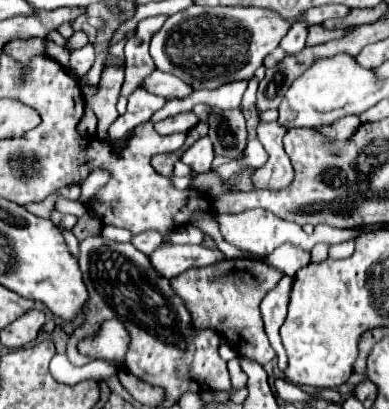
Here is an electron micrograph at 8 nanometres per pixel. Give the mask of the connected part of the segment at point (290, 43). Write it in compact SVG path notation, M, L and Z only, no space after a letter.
M300 21L300 23L294 23L290 27L290 31L286 33L286 37L280 41L280 47L286 51L286 53L300 53L306 45L306 35L308 35L308 23Z

